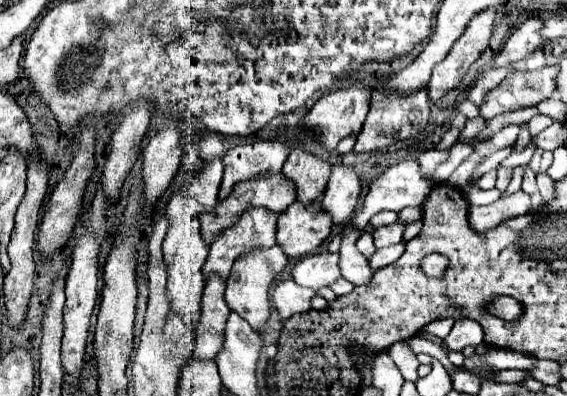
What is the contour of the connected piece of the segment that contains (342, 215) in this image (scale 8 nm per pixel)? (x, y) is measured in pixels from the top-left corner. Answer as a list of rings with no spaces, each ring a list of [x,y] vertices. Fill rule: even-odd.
[[[333,166],[327,190],[321,200],[321,208],[331,216],[333,226],[341,226],[353,218],[355,206],[359,202],[361,184],[355,168],[351,166]]]

